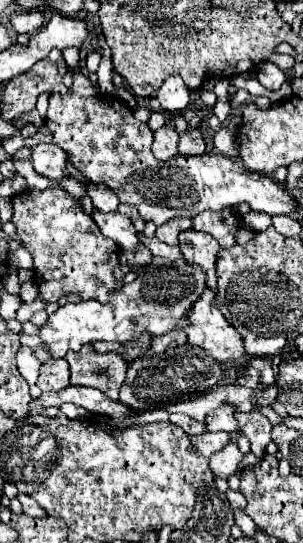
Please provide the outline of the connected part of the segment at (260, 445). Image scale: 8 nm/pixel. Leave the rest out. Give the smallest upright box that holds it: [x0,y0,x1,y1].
[236,410,272,458]

